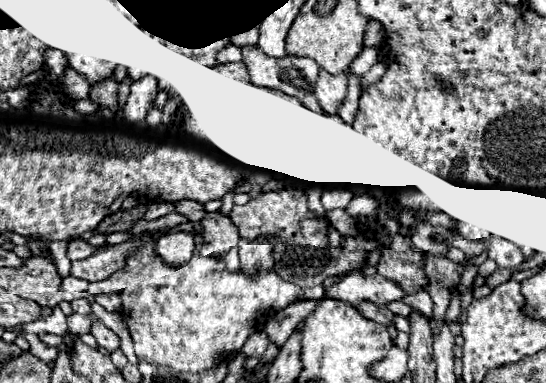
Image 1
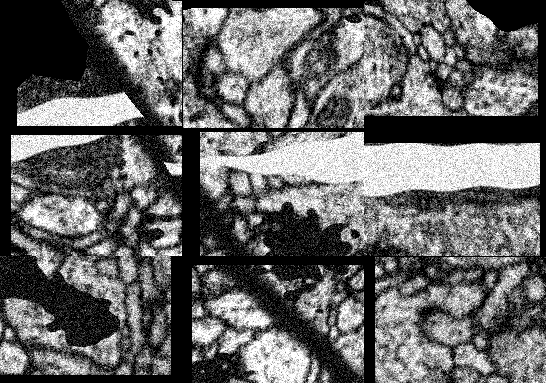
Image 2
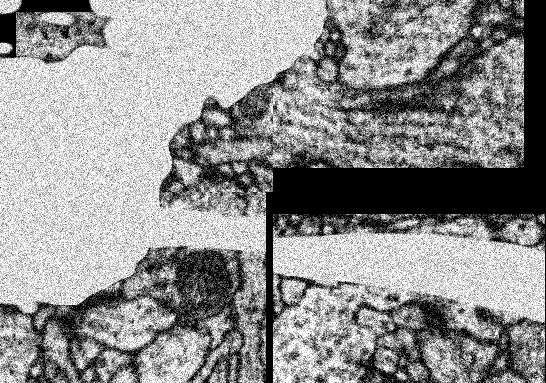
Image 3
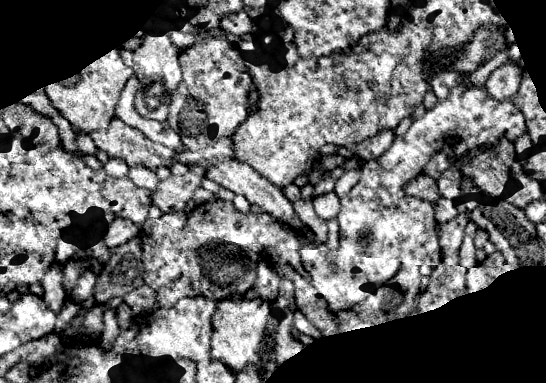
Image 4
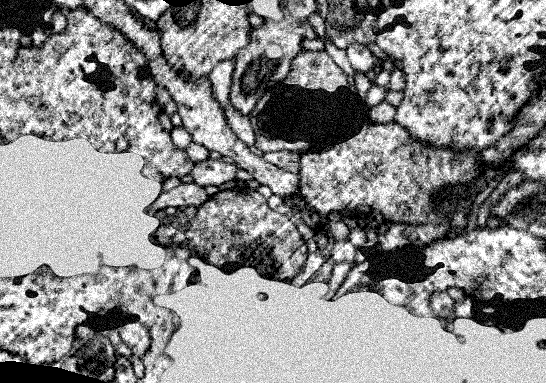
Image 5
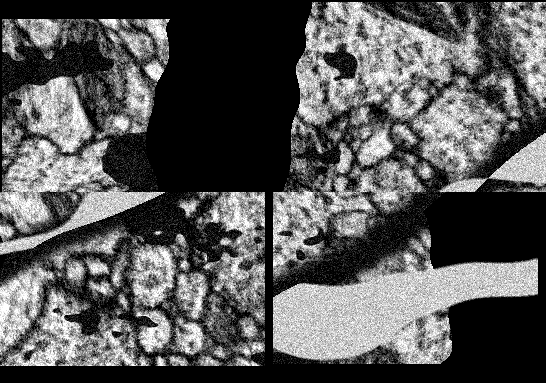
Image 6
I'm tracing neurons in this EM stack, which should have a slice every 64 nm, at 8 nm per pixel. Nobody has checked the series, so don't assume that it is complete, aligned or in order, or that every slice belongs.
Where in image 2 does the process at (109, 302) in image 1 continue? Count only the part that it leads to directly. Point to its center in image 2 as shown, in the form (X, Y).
(463, 378)

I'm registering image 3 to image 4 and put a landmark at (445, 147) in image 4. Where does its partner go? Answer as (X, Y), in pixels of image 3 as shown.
(426, 315)

